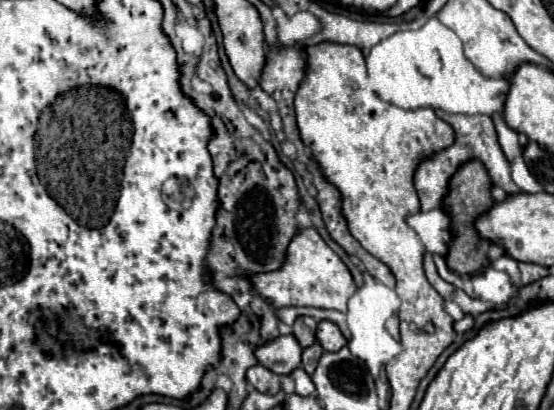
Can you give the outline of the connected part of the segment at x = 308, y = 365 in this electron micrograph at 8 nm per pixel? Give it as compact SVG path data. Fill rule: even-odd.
M314 343L314 345L310 345L310 347L304 349L304 353L302 353L302 369L304 369L308 375L314 373L314 369L316 369L318 359L320 359L322 353L324 353L324 349L322 349L320 343Z

